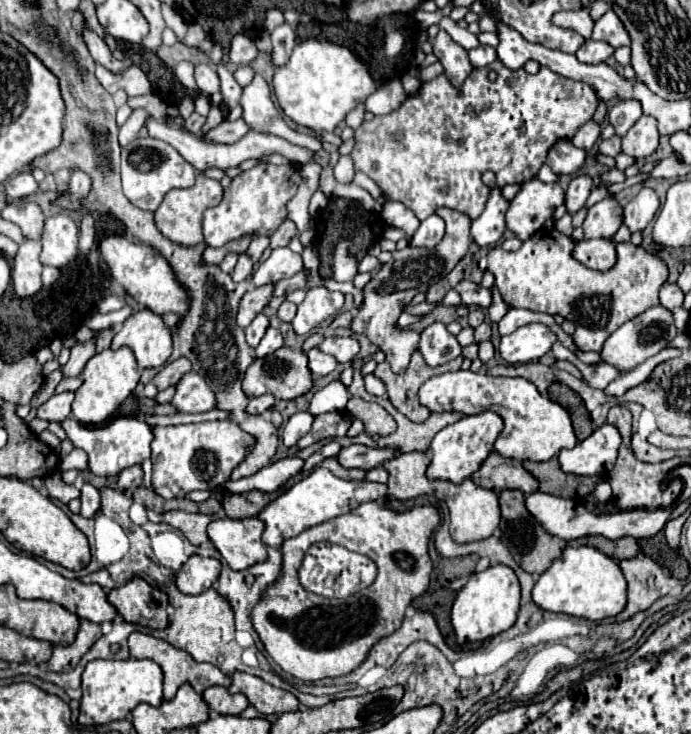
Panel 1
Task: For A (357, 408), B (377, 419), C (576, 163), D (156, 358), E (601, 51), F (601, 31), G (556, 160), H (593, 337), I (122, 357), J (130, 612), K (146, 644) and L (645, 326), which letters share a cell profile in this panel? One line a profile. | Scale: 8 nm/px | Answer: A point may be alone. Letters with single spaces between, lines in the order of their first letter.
A B
C G
D
E
F
H
I
J
K
L

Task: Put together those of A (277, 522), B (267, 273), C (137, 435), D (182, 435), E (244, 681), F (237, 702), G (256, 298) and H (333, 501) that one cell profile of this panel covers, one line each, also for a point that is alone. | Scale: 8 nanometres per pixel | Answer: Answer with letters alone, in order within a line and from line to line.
A H
B
C
D
E
F
G

